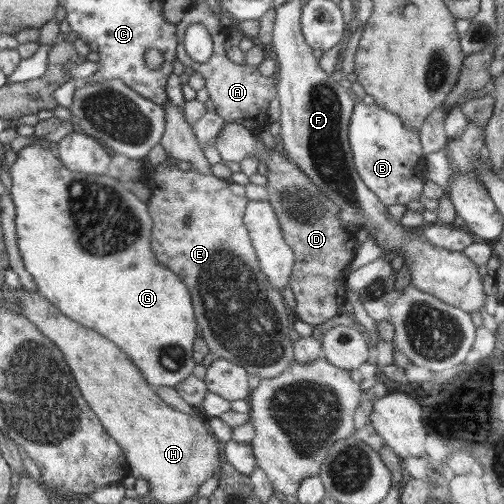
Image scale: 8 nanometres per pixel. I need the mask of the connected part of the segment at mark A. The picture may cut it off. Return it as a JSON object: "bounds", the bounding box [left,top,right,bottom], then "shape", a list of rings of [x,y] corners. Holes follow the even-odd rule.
{"bounds":[176,1,277,133],"shape":[[[194,1],[186,11],[179,23],[176,23],[178,38],[177,58],[184,66],[190,66],[205,78],[205,87],[209,92],[209,98],[215,104],[217,112],[226,123],[238,123],[245,126],[250,132],[258,133],[269,122],[267,113],[269,104],[277,98],[276,76],[264,76],[258,67],[240,65],[226,57],[224,43],[230,36],[230,29],[226,28],[211,11],[205,1]],[[191,24],[201,24],[209,31],[213,41],[212,56],[203,63],[192,60],[185,51],[183,45],[187,28]]]}

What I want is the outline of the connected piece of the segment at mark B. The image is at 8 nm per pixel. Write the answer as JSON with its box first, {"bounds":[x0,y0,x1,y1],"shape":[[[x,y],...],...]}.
{"bounds":[349,101,426,207],"shape":[[[357,101],[349,122],[349,143],[356,172],[382,204],[386,207],[406,205],[419,200],[426,182],[426,163],[418,130],[404,126],[399,116],[376,104],[366,105]]]}

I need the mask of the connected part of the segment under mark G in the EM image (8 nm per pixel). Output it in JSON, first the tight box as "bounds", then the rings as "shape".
{"bounds":[9,143,198,387],"shape":[[[38,143],[19,150],[9,172],[18,249],[24,268],[32,275],[38,292],[64,316],[112,340],[131,358],[151,385],[175,387],[193,375],[192,346],[198,326],[194,320],[192,300],[180,278],[168,268],[162,268],[150,252],[152,220],[147,203],[128,192],[128,185],[108,173],[84,176],[81,172],[68,170],[55,151],[44,149]]]}

